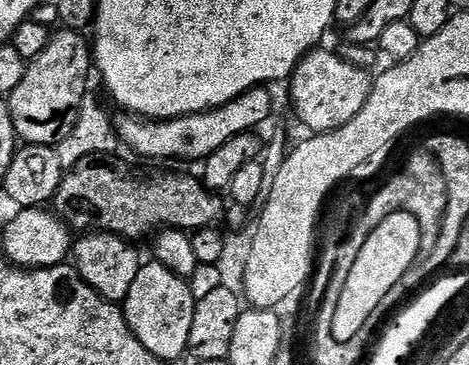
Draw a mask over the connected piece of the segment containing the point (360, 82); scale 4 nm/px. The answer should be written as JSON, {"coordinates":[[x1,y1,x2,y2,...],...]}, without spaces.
{"coordinates":[[317,48,308,53,296,65,290,85,292,85,292,106,308,132,327,132,350,124,358,112,370,100,373,75,367,69,356,67,339,57,335,49]]}

